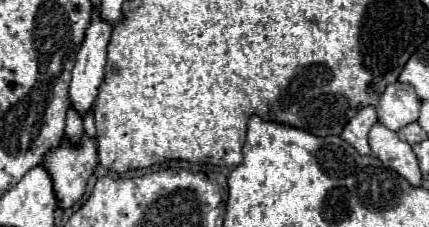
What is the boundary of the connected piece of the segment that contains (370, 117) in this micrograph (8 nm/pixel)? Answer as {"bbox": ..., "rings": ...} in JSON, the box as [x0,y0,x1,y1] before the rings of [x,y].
{"bbox":[342,106,378,156],"rings":[[[366,106],[362,108],[342,130],[342,138],[346,142],[350,142],[350,146],[354,146],[358,150],[358,154],[368,156],[372,150],[368,146],[368,130],[378,122],[376,118],[376,108],[374,106]]]}

